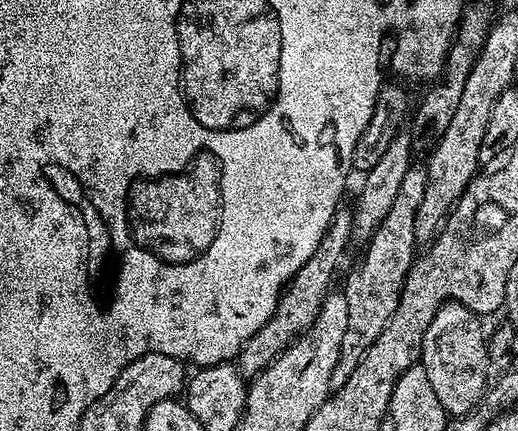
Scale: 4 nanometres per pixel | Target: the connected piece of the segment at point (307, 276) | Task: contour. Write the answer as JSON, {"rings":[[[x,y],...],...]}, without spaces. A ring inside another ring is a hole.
{"rings":[[[341,206],[336,209],[326,234],[322,234],[322,242],[318,242],[318,250],[314,250],[314,254],[306,258],[306,266],[302,266],[302,270],[298,270],[298,274],[294,274],[292,281],[284,287],[278,306],[274,314],[270,314],[266,326],[262,326],[262,330],[258,330],[258,334],[254,334],[242,346],[238,357],[241,376],[255,378],[259,372],[266,370],[266,366],[270,366],[277,360],[311,326],[314,318],[318,318],[324,300],[333,287],[332,278],[336,272],[336,266],[348,242],[352,242],[353,238],[352,213],[347,207]]]}

